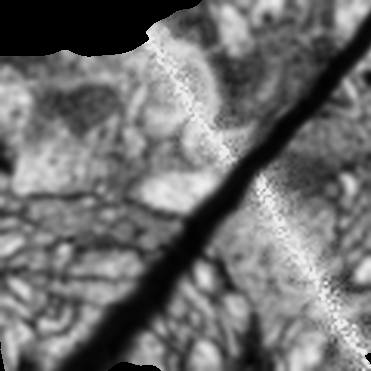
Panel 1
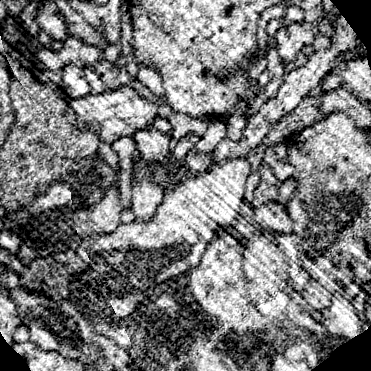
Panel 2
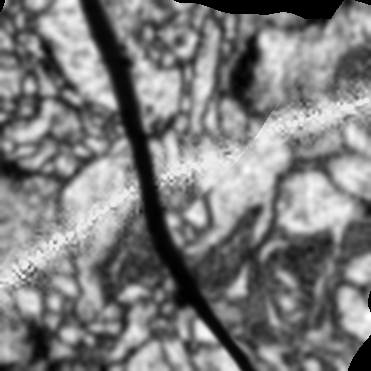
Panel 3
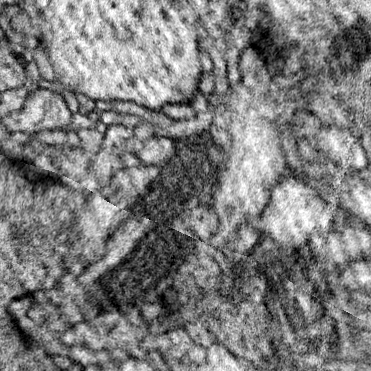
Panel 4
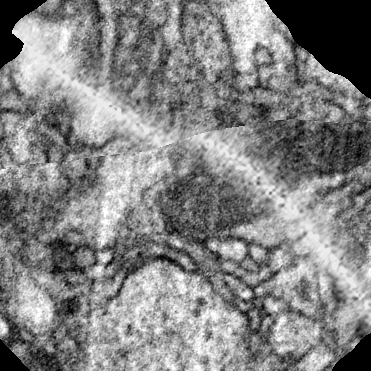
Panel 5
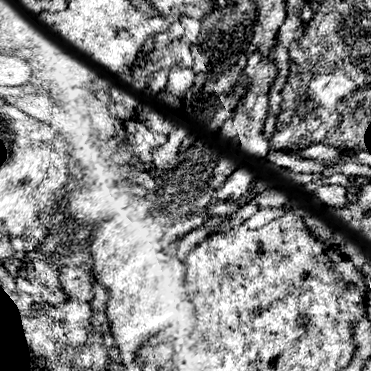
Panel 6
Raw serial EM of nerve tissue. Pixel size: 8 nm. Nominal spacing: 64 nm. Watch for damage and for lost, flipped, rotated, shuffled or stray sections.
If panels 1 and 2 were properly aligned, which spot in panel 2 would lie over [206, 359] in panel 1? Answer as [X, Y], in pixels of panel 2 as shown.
[46, 13]

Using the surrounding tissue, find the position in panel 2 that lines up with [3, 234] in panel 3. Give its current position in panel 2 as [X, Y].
[6, 137]

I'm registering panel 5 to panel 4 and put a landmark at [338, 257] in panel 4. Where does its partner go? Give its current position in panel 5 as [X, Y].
[62, 32]

